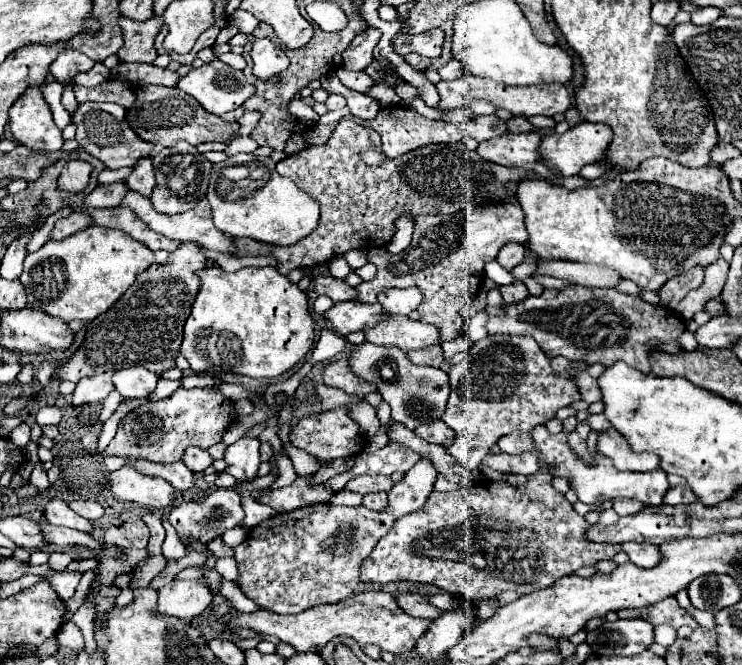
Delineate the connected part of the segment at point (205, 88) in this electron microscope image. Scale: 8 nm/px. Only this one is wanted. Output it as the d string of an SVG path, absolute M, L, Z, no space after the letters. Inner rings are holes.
M219 59L201 65L199 69L191 69L177 87L195 97L213 115L237 109L255 93L255 88L245 81L241 71Z

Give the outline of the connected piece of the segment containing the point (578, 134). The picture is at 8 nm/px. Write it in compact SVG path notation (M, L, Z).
M579 123L575 127L571 127L567 133L559 135L559 133L551 133L551 135L543 135L541 145L537 149L539 157L543 159L543 163L561 175L579 175L579 171L589 165L589 163L597 163L601 161L609 141L613 139L613 133L609 129L609 125L605 123Z

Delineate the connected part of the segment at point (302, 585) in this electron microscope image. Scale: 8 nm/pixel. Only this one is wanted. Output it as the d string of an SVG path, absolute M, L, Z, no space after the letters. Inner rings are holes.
M423 457L405 473L405 477L399 483L393 485L393 489L389 491L389 505L381 513L365 509L365 505L347 507L347 505L333 505L333 503L317 503L317 505L299 507L289 513L279 513L255 525L249 531L249 539L245 539L241 545L235 547L241 591L249 599L253 599L259 607L269 609L273 613L301 613L315 605L339 603L347 599L359 585L361 561L373 551L377 541L389 533L389 529L397 519L421 509L421 505L433 491L435 477L437 477L437 471L433 463Z

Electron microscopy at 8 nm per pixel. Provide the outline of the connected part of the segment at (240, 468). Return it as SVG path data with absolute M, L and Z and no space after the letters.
M243 435L237 443L229 445L225 451L225 463L227 473L231 473L235 479L255 479L257 467L259 467L259 445L261 441L257 437Z

